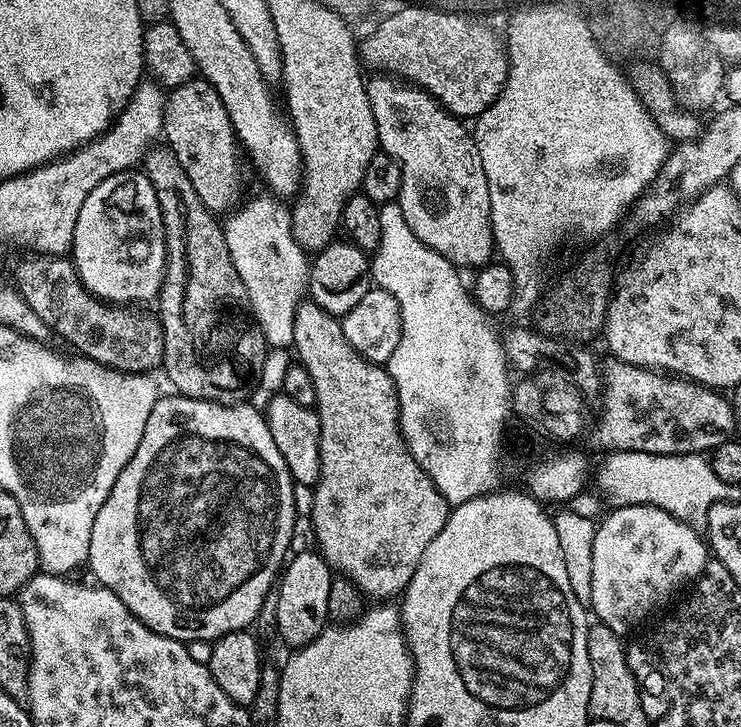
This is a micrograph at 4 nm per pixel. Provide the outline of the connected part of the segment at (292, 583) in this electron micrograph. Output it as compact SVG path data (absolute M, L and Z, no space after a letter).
M316 550L298 553L285 566L284 576L282 572L278 580L278 618L276 619L276 632L278 636L281 636L289 644L289 649L303 648L311 640L318 638L320 631L329 623L328 603L330 602L330 582L333 575L333 569L330 567L328 561Z

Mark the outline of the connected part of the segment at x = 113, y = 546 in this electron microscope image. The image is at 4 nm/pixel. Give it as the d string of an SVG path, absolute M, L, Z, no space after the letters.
M161 395L154 410L150 410L150 418L146 418L146 430L142 434L142 442L138 442L138 450L134 450L130 462L126 462L122 474L118 474L118 482L114 482L106 502L102 502L102 510L98 510L98 518L94 518L94 530L90 530L87 567L92 568L96 575L95 583L118 594L118 598L122 598L127 608L150 630L185 642L215 642L226 634L243 632L255 625L256 615L262 610L262 602L266 598L266 590L270 590L278 580L277 573L260 571L268 555L275 550L276 540L290 535L296 524L297 489L282 454L278 454L278 446L274 446L274 438L270 438L270 426L261 409L252 407L248 402L215 404L209 400L171 395Z

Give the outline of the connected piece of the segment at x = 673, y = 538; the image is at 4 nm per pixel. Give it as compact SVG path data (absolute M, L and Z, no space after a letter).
M649 504L613 507L596 524L591 611L594 616L596 611L595 619L599 623L610 626L610 630L617 632L620 637L627 637L627 632L631 628L636 628L643 620L650 619L679 588L687 589L689 585L699 580L709 559L710 549L705 537L678 518L668 516L666 510L658 510Z

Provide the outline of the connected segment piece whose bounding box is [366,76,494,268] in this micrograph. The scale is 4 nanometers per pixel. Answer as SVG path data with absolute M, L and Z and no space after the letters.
M388 76L366 82L380 148L402 166L397 204L410 230L455 266L483 267L494 252L489 183L475 137L425 89Z

